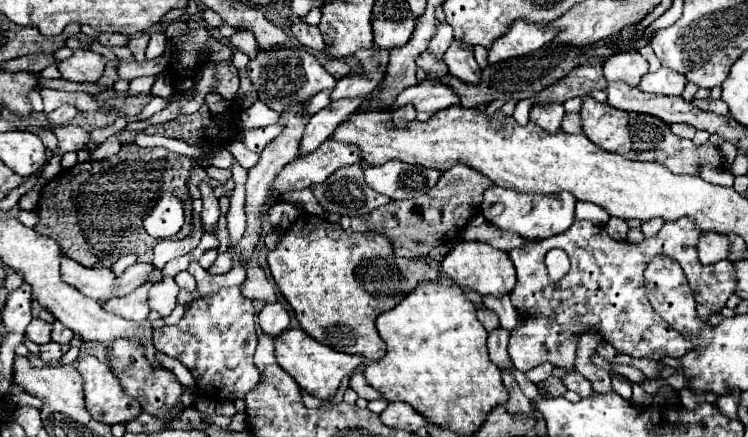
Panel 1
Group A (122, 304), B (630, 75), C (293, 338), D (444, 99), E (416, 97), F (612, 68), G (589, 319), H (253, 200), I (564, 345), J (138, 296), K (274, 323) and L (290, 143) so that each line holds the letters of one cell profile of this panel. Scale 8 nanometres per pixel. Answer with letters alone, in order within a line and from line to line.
A J
B F
C
D E
G I
H L
K

